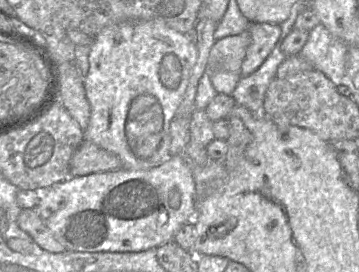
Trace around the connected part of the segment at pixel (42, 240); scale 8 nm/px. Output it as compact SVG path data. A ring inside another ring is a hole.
M22 209L17 222L19 227L29 234L42 249L51 253L67 251L66 248L56 240L35 209Z

